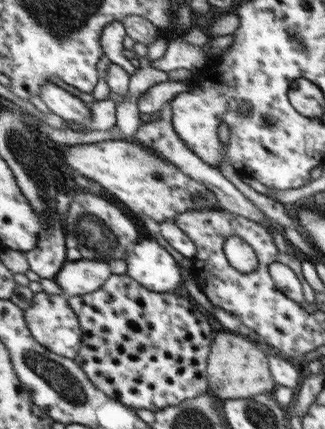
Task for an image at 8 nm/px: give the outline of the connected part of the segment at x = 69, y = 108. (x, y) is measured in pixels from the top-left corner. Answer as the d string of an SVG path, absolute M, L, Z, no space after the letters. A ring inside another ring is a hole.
M51 82L45 83L38 95L47 104L50 112L58 114L67 122L78 122L89 127L91 112L87 112L85 104L75 98L74 94L69 94L67 90Z

